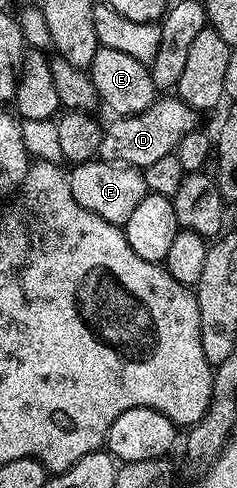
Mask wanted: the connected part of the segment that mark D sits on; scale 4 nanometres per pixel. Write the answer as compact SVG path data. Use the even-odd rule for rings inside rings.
M178 97L158 98L154 105L139 115L114 118L114 122L104 128L101 145L98 146L98 158L102 162L118 163L140 169L148 167L158 158L172 154L182 137L196 130L197 119L197 113Z

